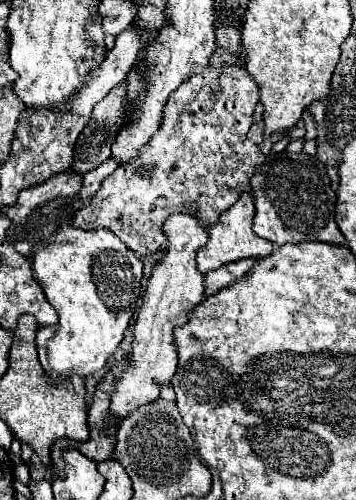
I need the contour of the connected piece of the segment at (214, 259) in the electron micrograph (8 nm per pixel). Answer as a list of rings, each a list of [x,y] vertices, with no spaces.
[[[242,194],[240,200],[226,212],[222,212],[218,224],[214,224],[214,228],[210,230],[210,240],[206,242],[206,246],[202,246],[196,252],[196,262],[198,262],[198,270],[202,274],[216,270],[228,262],[234,260],[242,260],[242,258],[266,258],[272,254],[272,244],[254,236],[252,232],[252,218],[254,218],[254,202],[250,198],[250,194]]]

